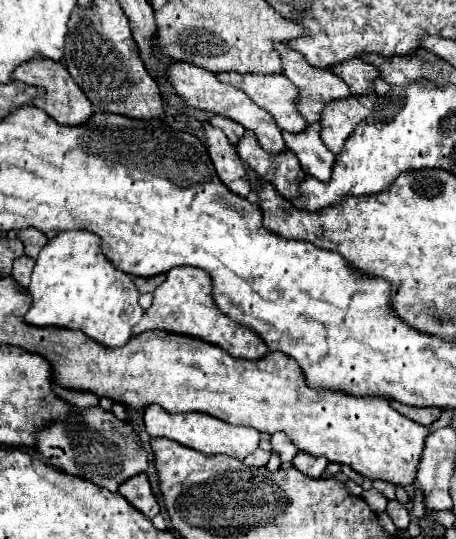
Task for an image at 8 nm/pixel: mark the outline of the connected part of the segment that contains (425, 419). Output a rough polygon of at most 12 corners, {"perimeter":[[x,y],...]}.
{"perimeter":[[390,400],[406,418],[430,426],[440,418],[440,408],[416,408]]}

